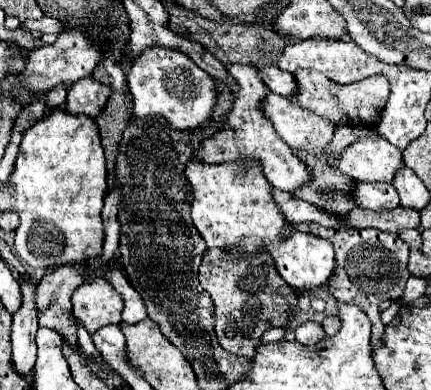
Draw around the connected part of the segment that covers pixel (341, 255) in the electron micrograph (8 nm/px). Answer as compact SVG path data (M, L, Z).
M300 223L296 225L300 231L318 235L322 239L328 239L334 245L336 251L336 279L330 281L330 293L342 301L358 305L368 319L372 321L372 339L370 345L376 349L376 345L382 345L386 325L380 319L378 303L392 301L404 291L404 285L410 277L406 263L408 263L408 245L392 233L384 233L380 229L326 229L316 223Z

